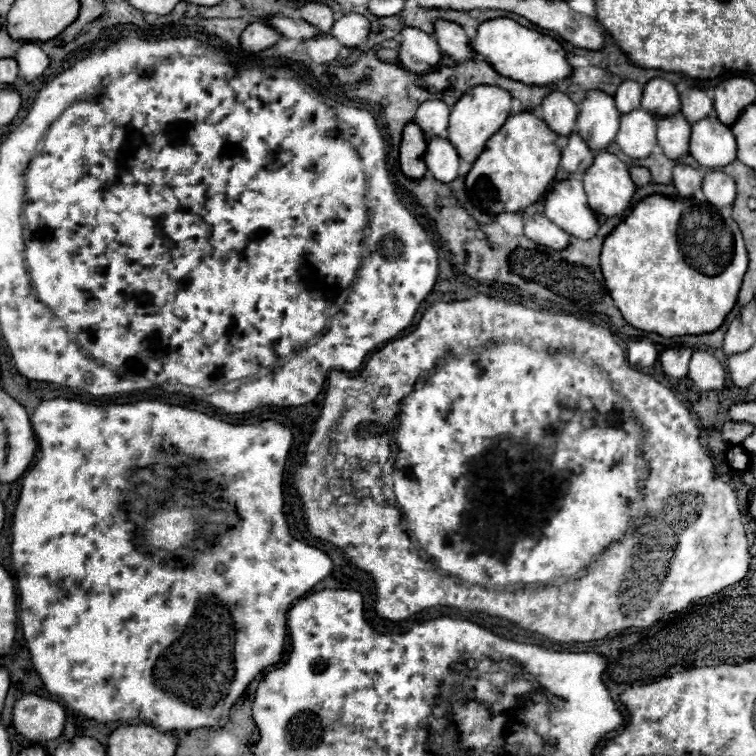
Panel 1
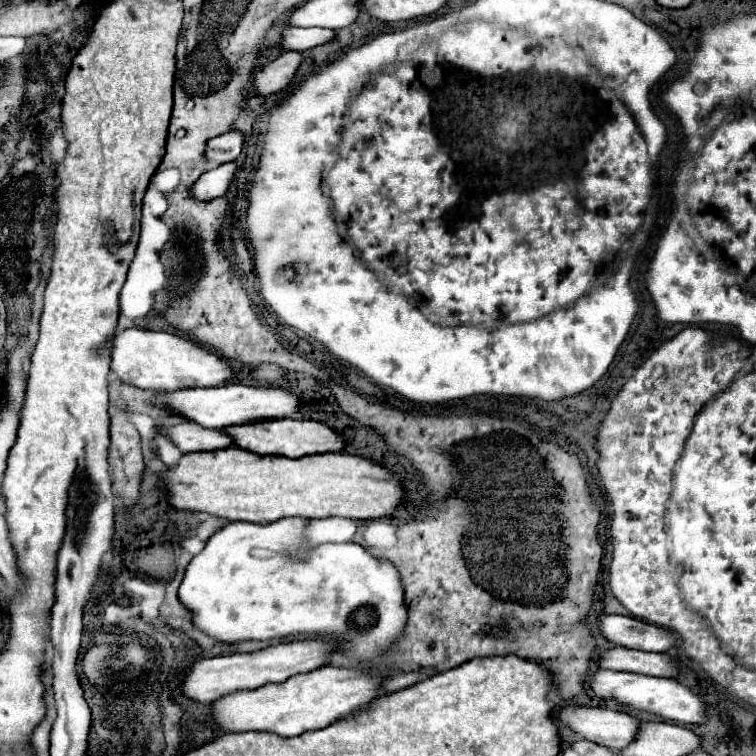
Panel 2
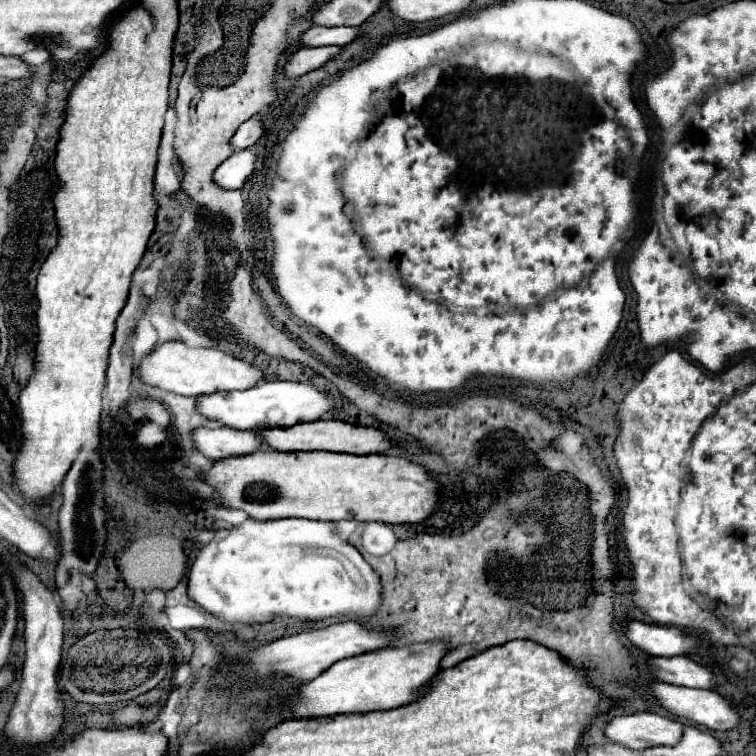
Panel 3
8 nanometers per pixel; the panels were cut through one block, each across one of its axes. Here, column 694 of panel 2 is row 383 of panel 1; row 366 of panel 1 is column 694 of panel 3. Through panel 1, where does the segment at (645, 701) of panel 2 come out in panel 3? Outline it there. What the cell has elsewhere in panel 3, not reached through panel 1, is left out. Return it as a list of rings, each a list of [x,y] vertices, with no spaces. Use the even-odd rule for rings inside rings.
[[[652,682],[650,686],[656,702],[678,718],[692,720],[710,730],[730,730],[738,726],[738,712],[714,690],[694,690],[664,682]]]

